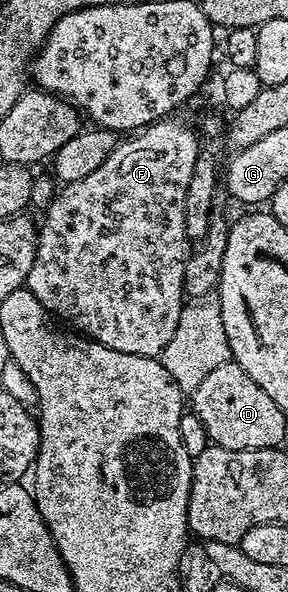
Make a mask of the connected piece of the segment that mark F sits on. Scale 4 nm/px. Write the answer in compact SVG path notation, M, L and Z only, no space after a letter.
M170 115L145 126L143 131L130 136L133 137L130 141L122 140L118 143L111 151L111 155L107 155L107 159L99 163L99 167L95 167L91 175L87 175L87 179L70 181L64 187L58 188L57 196L43 213L45 223L43 221L39 227L37 254L27 282L27 288L35 295L35 299L39 299L39 303L43 303L43 307L54 318L62 322L70 321L70 323L65 323L72 326L74 330L80 331L84 336L103 343L115 351L123 351L140 357L160 358L161 353L171 343L172 336L179 327L181 310L187 304L185 260L191 252L191 240L188 237L186 224L187 187L190 186L199 144L197 144L197 137L193 134L192 127L185 121L176 121L175 118L176 116Z

